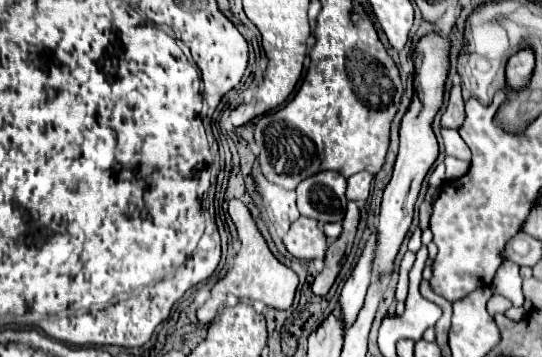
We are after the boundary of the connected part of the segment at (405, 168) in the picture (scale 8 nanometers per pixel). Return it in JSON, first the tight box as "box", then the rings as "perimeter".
{"box":[374,31,452,275],"perimeter":[[[432,31],[416,43],[416,49],[412,53],[414,95],[412,95],[410,107],[400,125],[400,151],[398,151],[398,159],[394,165],[392,179],[390,179],[388,187],[384,189],[380,221],[376,227],[378,229],[378,249],[376,249],[376,259],[374,259],[374,271],[380,275],[384,275],[392,269],[392,261],[412,223],[414,203],[418,199],[422,181],[426,179],[432,163],[438,157],[438,141],[432,131],[432,121],[444,103],[444,85],[446,85],[446,77],[448,77],[448,69],[450,69],[450,47],[452,47],[450,39],[452,39],[450,35]]]}

